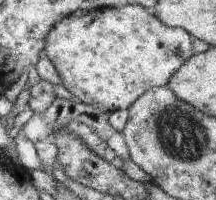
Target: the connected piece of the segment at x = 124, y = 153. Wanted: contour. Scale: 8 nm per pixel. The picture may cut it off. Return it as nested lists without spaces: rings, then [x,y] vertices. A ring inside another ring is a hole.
[[[56,96],[52,104],[48,106],[45,111],[35,113],[28,120],[22,132],[26,133],[28,140],[36,142],[36,140],[42,140],[42,138],[52,137],[52,134],[55,134],[56,131],[62,128],[66,128],[70,122],[82,122],[86,124],[86,126],[90,126],[102,140],[108,143],[108,146],[112,148],[118,156],[121,156],[123,159],[129,157],[129,148],[125,141],[125,136],[109,123],[109,113],[92,105],[81,103],[79,100],[71,101]]]

